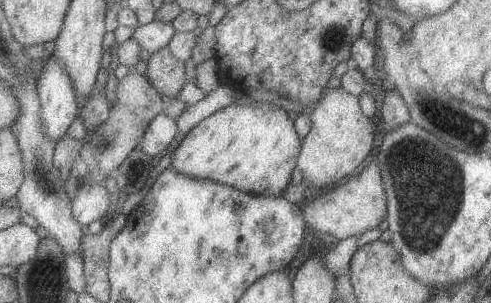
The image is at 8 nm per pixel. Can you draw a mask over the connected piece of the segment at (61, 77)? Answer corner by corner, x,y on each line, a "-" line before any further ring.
51,55
37,75
42,110
42,134
56,143
80,113
80,104
66,66

